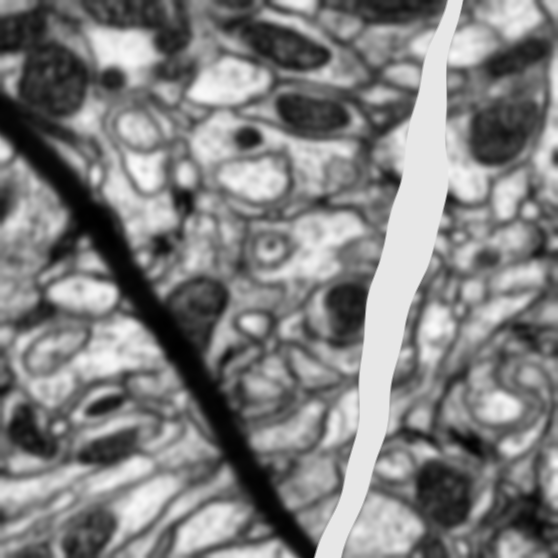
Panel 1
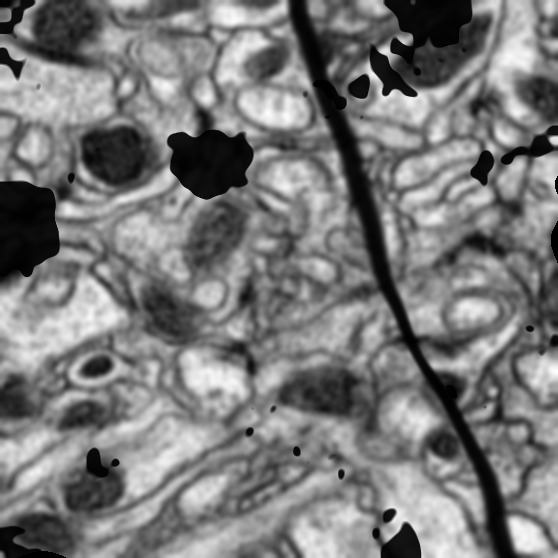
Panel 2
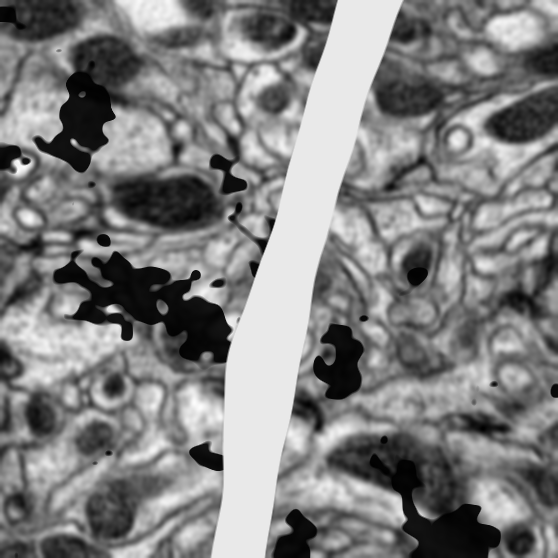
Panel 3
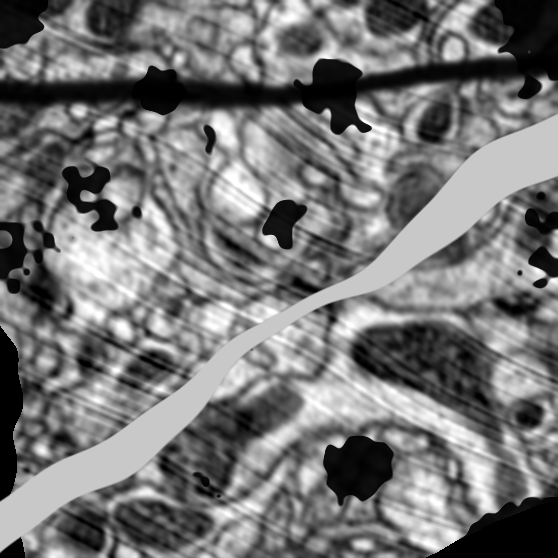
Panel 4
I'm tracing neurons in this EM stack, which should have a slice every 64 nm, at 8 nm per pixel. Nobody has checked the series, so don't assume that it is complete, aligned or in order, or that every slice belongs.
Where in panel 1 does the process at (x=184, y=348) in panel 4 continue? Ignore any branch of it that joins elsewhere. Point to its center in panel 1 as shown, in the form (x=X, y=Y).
(x=170, y=431)

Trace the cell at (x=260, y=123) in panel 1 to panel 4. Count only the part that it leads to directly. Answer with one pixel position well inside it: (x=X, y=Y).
(x=297, y=41)

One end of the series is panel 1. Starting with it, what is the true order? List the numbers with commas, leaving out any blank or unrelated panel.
1, 2, 3, 4

